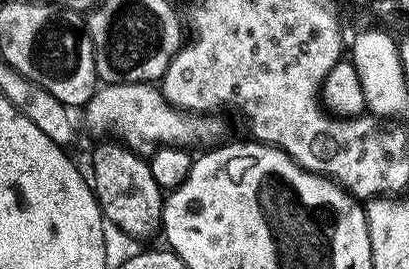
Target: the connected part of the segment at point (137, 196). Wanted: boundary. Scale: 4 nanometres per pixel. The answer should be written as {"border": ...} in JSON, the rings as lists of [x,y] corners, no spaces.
{"border":[[[101,143],[93,153],[91,184],[104,220],[129,237],[149,237],[162,228],[163,191],[151,175],[149,161],[120,143]]]}

